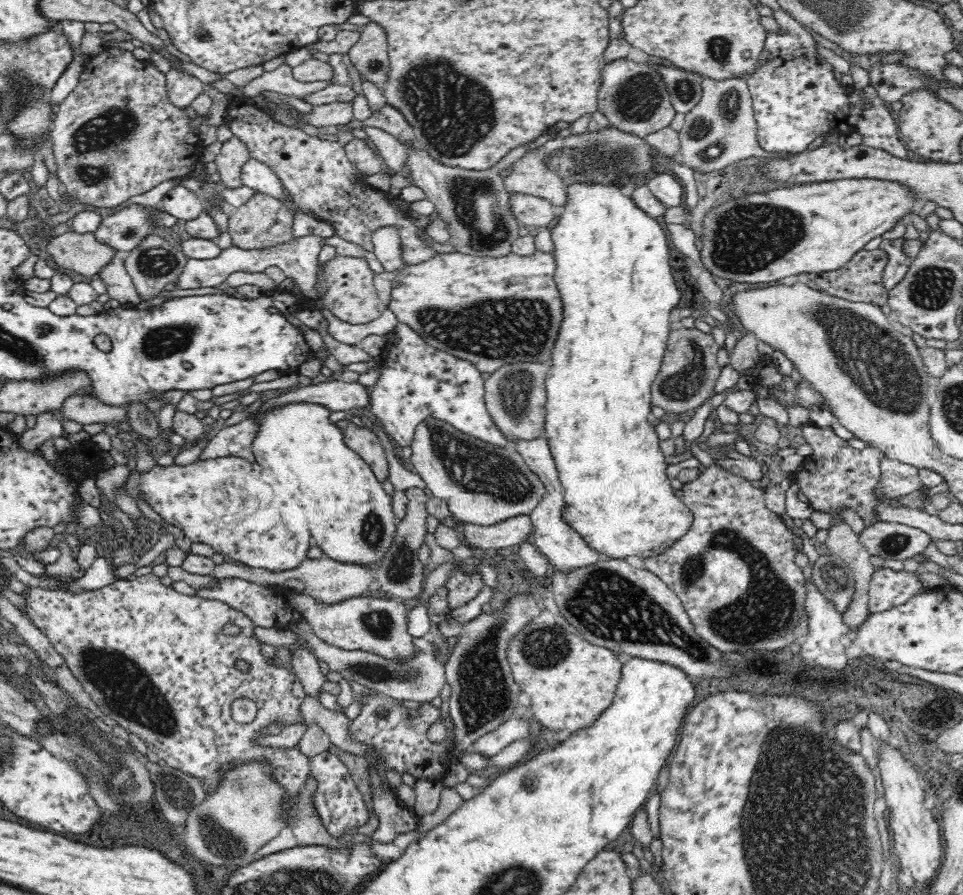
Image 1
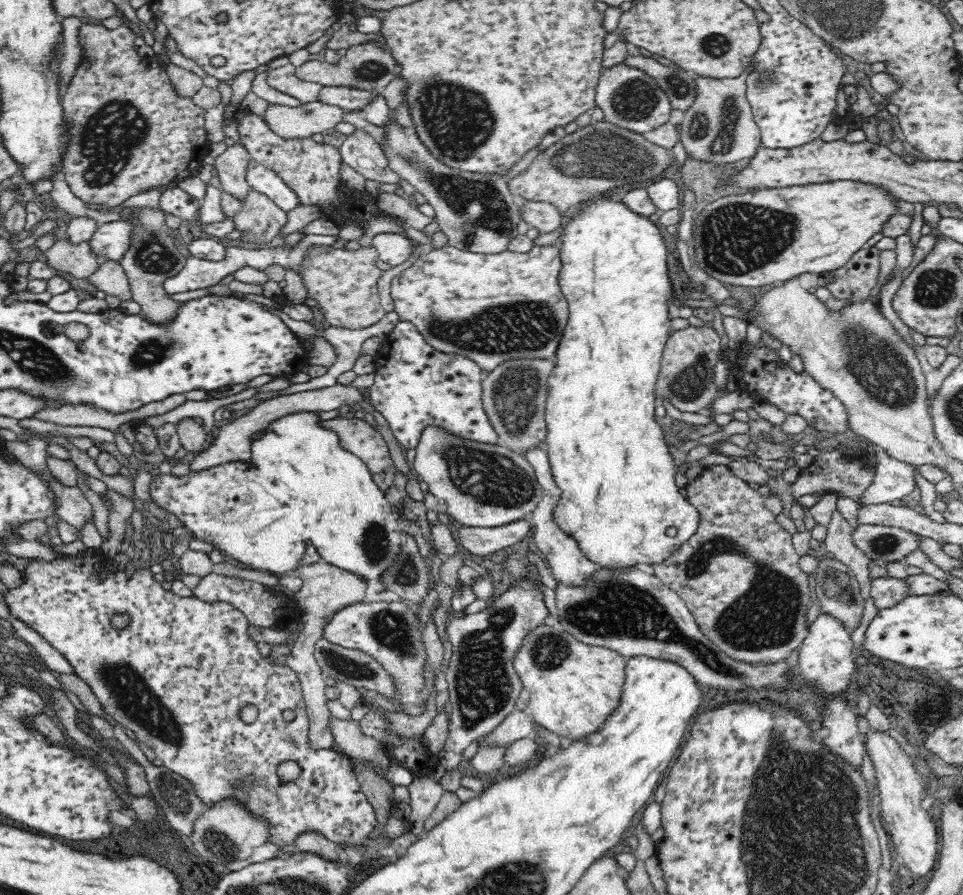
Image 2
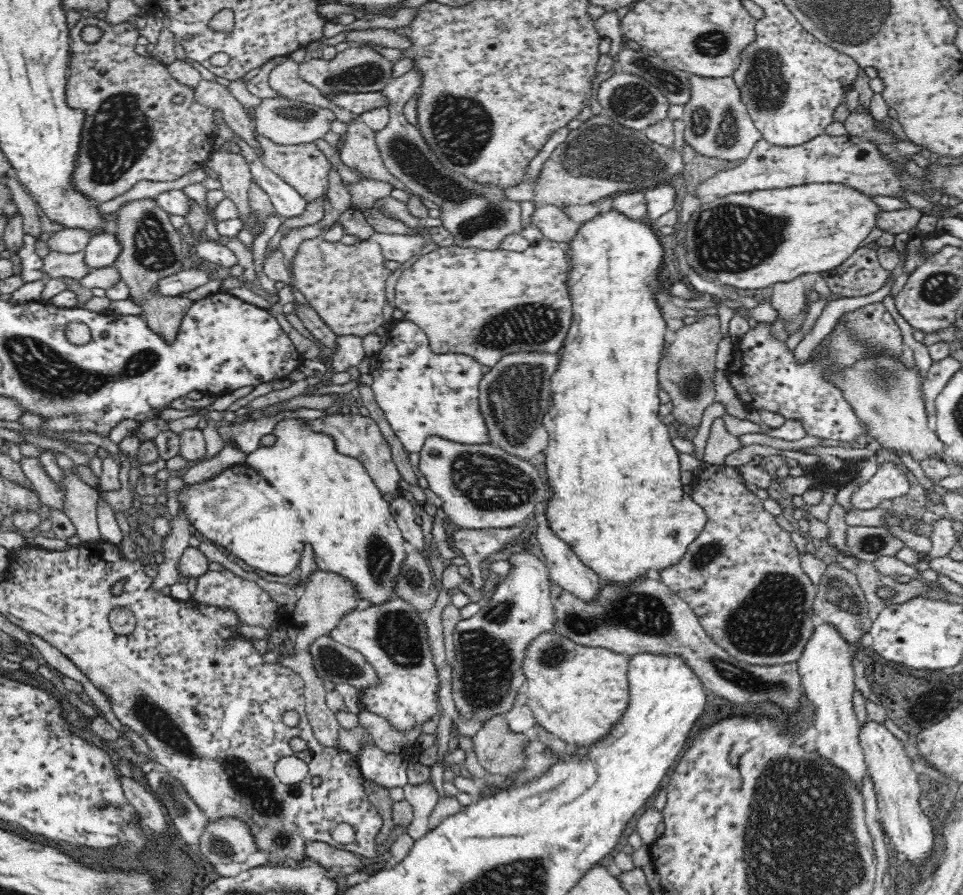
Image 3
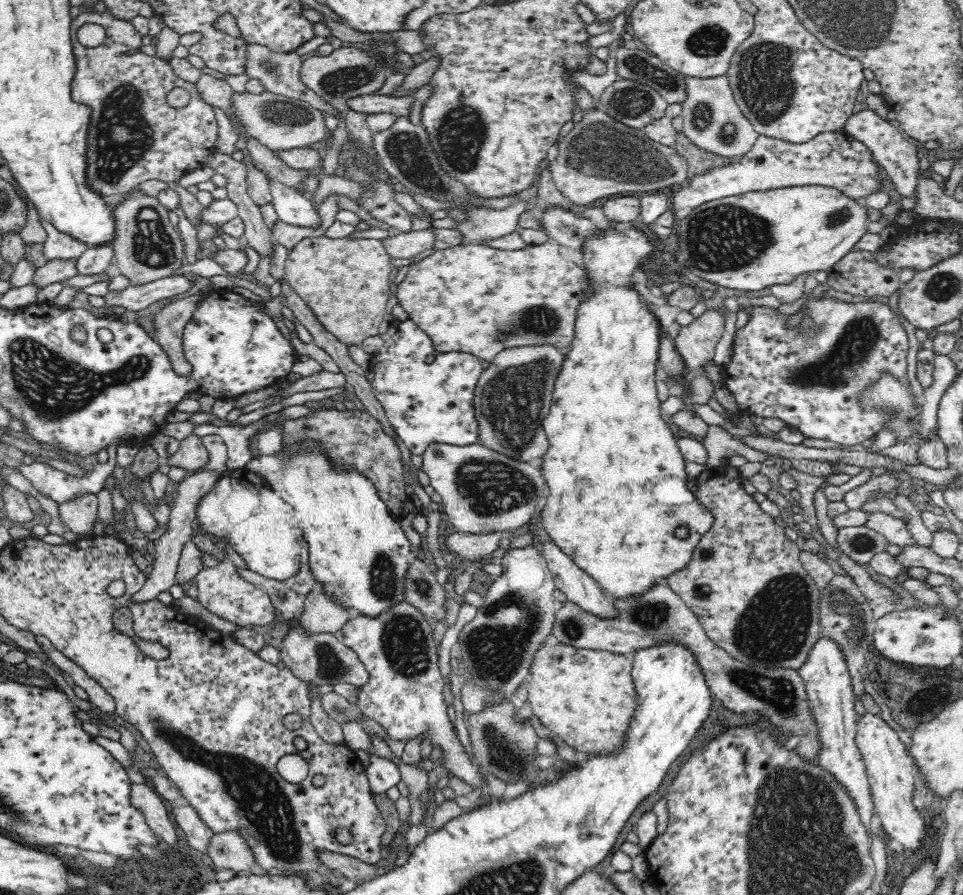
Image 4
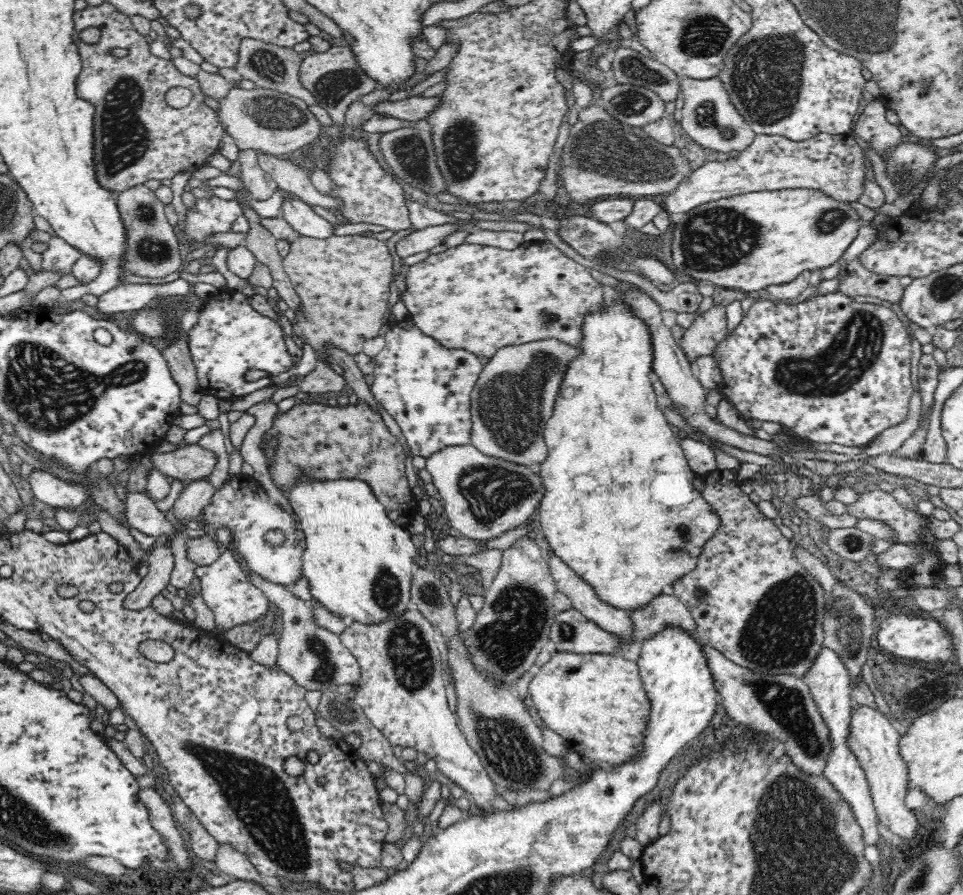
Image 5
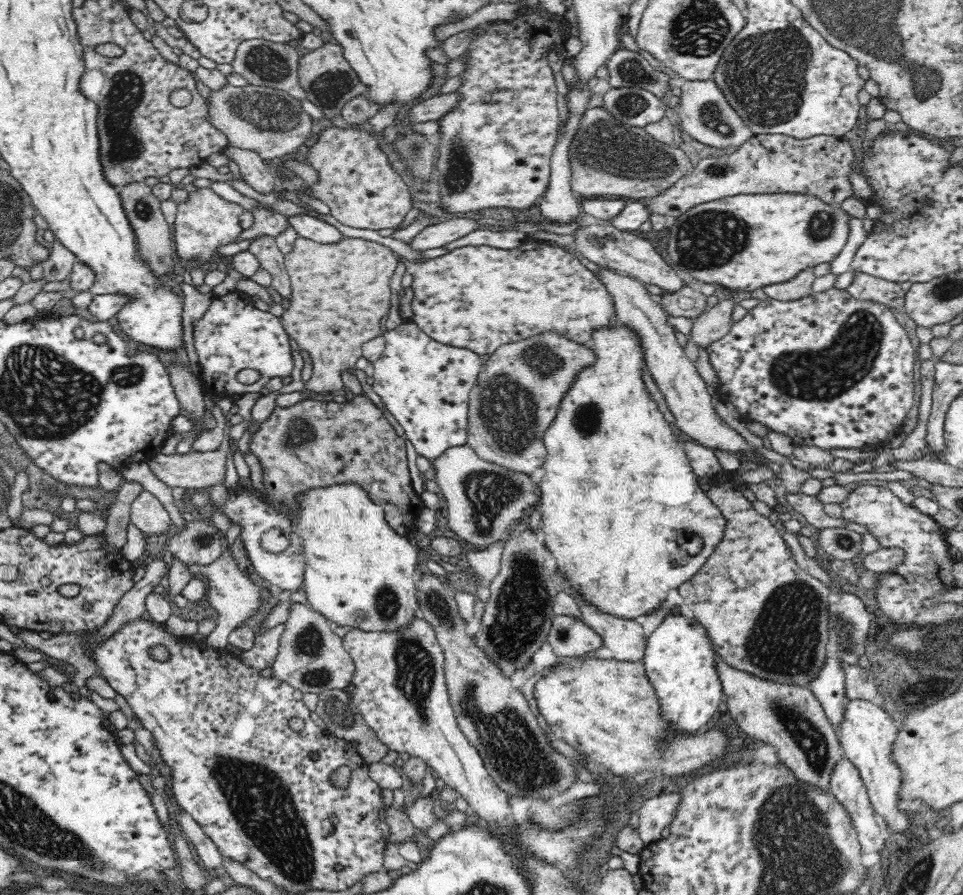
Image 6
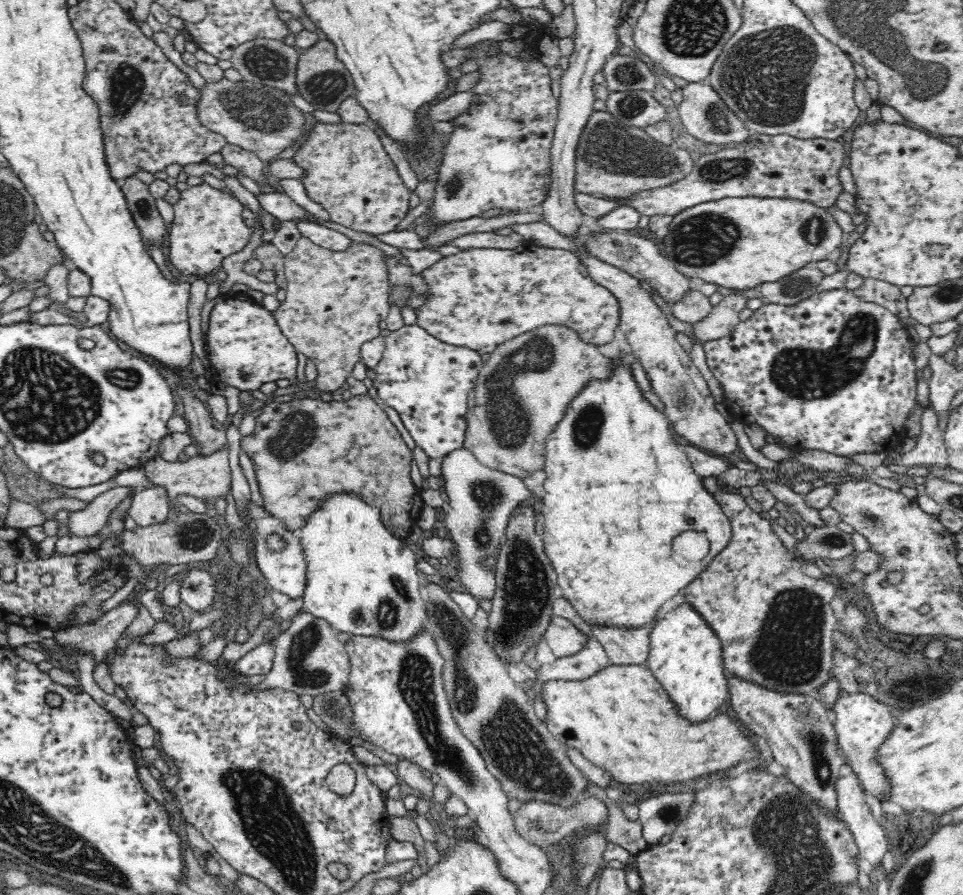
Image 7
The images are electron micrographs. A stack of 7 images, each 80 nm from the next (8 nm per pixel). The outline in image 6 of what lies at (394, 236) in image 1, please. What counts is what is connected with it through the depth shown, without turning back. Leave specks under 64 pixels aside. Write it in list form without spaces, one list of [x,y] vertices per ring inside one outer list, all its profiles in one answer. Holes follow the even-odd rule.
[[[456,218],[447,222],[440,222],[434,226],[424,228],[414,236],[408,246],[410,249],[421,252],[430,248],[440,248],[449,242],[468,235],[477,229],[485,228],[489,221],[477,221],[473,218]]]

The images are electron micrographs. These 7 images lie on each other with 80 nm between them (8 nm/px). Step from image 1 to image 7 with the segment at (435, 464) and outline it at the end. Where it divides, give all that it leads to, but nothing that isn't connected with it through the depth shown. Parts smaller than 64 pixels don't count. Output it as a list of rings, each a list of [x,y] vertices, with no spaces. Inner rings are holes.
[[[466,447],[456,448],[442,457],[443,489],[450,501],[445,505],[445,528],[455,543],[453,560],[459,567],[461,583],[474,598],[492,598],[496,588],[495,574],[482,567],[480,560],[498,552],[509,520],[520,505],[533,496],[524,478],[484,466]]]

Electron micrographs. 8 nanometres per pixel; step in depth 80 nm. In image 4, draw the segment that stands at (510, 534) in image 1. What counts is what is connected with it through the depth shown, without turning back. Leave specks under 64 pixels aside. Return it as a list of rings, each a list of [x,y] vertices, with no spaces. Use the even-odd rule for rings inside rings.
[[[456,531],[447,538],[447,546],[460,556],[470,560],[470,563],[479,564],[485,556],[499,550],[500,540],[507,536],[507,532],[460,532]]]

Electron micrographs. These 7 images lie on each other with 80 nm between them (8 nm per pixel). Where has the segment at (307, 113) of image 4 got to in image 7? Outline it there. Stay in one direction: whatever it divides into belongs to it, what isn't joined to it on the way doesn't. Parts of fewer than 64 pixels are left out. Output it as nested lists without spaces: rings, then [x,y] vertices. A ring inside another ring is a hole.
[[[226,77],[215,83],[206,83],[197,100],[199,121],[214,132],[221,134],[228,143],[257,154],[269,163],[294,142],[306,136],[304,113],[292,103],[286,91],[272,86],[248,81],[232,82]]]

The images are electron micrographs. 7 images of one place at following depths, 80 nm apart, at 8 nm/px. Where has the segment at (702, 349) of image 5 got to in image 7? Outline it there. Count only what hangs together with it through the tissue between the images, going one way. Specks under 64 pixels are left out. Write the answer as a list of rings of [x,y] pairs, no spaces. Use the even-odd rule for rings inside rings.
[[[741,292],[723,294],[723,299],[710,310],[708,316],[693,324],[698,342],[705,343],[726,336],[740,322],[738,312],[746,306],[747,299]]]

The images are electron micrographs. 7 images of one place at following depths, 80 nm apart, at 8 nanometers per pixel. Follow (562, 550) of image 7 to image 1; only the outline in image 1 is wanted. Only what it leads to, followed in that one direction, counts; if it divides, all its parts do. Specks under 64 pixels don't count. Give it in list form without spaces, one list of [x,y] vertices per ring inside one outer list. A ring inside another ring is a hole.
[[[573,183],[567,187],[566,204],[558,210],[560,220],[551,229],[550,238],[553,242],[553,255],[556,261],[554,281],[562,299],[562,320],[560,330],[550,354],[551,366],[545,380],[547,401],[545,404],[545,427],[547,441],[555,460],[559,479],[561,480],[565,499],[563,510],[564,520],[574,529],[584,540],[587,546],[591,546],[596,552],[607,558],[628,558],[628,556],[654,556],[664,552],[672,542],[682,538],[694,515],[690,509],[682,503],[680,497],[674,495],[670,479],[666,477],[666,460],[660,453],[658,436],[655,432],[655,421],[651,418],[651,390],[650,386],[658,371],[660,370],[664,353],[667,349],[667,342],[670,329],[670,312],[676,308],[681,299],[681,292],[676,286],[672,276],[672,268],[668,259],[668,242],[666,232],[658,224],[656,219],[650,217],[642,208],[638,208],[633,203],[632,196],[625,196],[622,187],[617,183]]]

